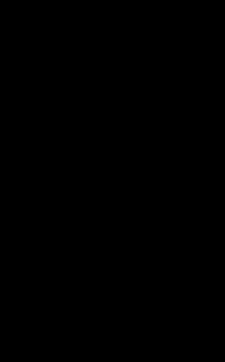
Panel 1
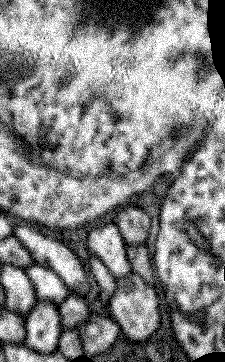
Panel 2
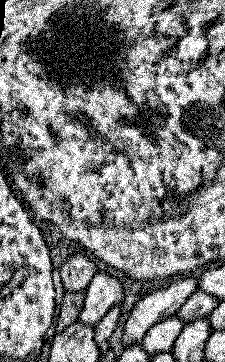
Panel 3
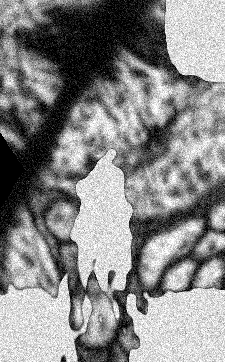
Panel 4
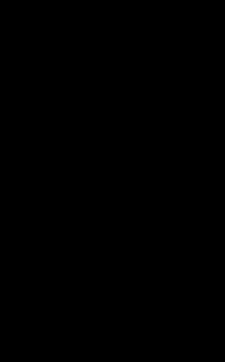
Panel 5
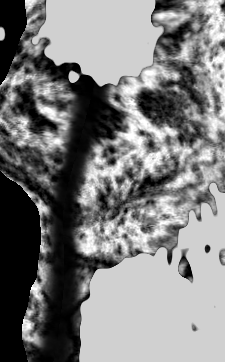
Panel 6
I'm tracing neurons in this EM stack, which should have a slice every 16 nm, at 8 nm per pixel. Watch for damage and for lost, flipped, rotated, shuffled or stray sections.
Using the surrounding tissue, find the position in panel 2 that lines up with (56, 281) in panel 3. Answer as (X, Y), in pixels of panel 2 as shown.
(154, 232)

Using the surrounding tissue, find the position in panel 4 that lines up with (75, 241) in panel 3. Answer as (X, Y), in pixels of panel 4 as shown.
(57, 191)

